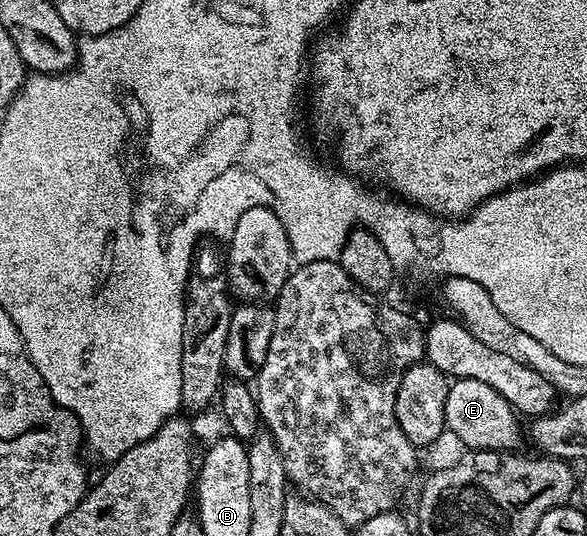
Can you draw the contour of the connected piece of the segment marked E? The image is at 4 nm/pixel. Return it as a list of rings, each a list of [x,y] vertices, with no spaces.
[[[453,379],[448,385],[448,397],[446,398],[446,428],[447,431],[453,432],[461,445],[464,444],[468,450],[512,450],[516,444],[516,419],[518,413],[512,404],[502,398],[502,394],[498,394],[498,390],[494,390],[490,386],[486,386],[486,382],[478,382],[477,380],[458,380]]]

